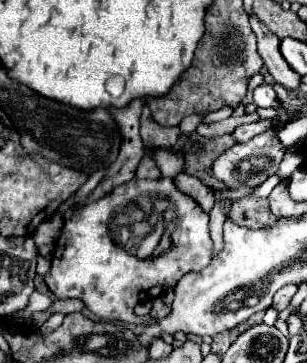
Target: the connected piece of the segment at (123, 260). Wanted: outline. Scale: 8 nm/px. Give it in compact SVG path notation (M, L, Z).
M131 181L113 189L113 193L101 197L99 201L79 207L77 213L65 221L61 229L61 245L55 245L53 253L57 259L51 259L51 269L43 277L47 289L57 299L81 299L99 321L125 321L133 325L151 321L151 317L135 317L133 307L137 303L161 297L161 293L175 287L183 275L201 271L211 263L213 241L209 237L207 225L209 215L195 199L183 195L181 191L171 199L177 213L177 231L167 253L155 259L137 259L135 255L129 255L125 249L121 249L111 235L111 221L115 211L131 203L135 195L139 195L139 187L135 181Z

